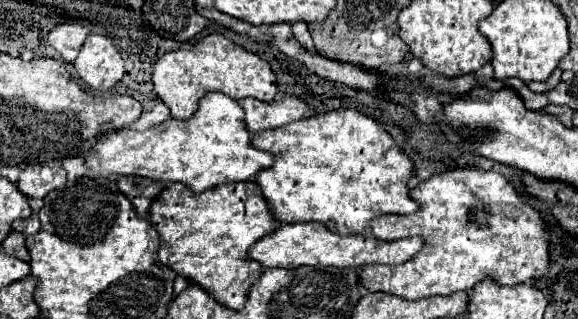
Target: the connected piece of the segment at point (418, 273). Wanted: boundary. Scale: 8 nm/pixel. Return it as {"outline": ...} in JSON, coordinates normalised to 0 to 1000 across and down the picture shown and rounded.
{"outline":[[[791,527],[721,577],[711,596],[711,614],[728,639],[725,665],[704,677],[659,677],[642,696],[642,727],[659,752],[732,740],[735,771],[701,828],[633,831],[621,853],[621,884],[642,915],[656,909],[721,940],[815,909],[839,871],[853,871],[870,897],[894,897],[950,853],[950,696],[870,545],[853,533]]]}

